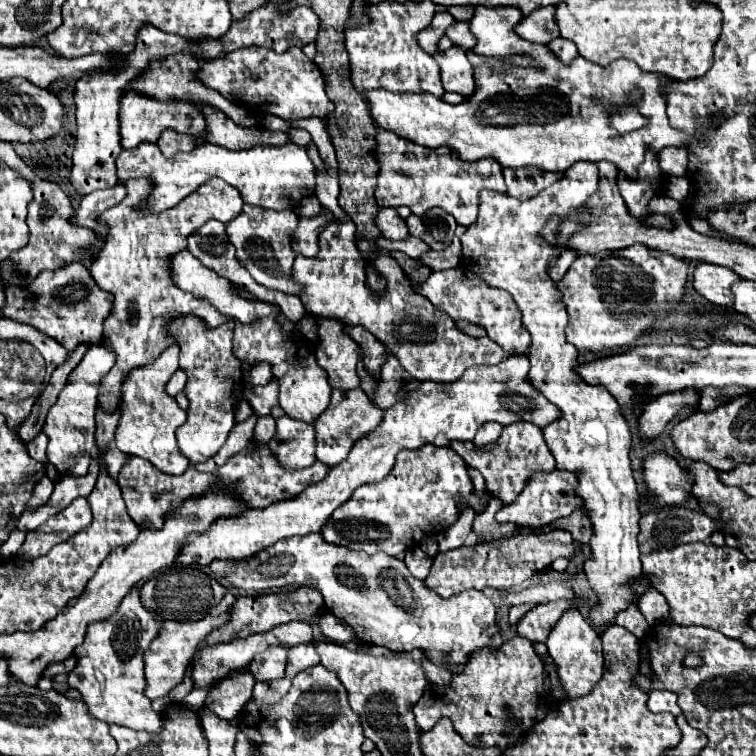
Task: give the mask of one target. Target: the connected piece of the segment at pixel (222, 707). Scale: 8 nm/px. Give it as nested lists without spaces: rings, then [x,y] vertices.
[[[239,674],[235,678],[223,680],[213,692],[207,696],[205,706],[213,710],[219,718],[233,720],[237,714],[243,712],[245,704],[251,700],[253,694],[253,676]]]

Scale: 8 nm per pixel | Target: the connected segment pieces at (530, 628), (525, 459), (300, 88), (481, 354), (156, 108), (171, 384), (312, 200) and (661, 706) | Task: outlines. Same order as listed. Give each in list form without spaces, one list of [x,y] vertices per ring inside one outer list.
[[[581,598],[575,600],[555,600],[549,604],[539,604],[533,610],[529,610],[519,622],[517,622],[517,634],[531,640],[531,642],[545,642],[549,636],[549,630],[557,624],[561,614],[571,608],[579,606]]]
[[[515,422],[515,424],[505,426],[501,438],[495,444],[489,444],[485,448],[475,448],[473,444],[467,444],[467,442],[453,442],[451,448],[469,466],[477,468],[483,474],[487,490],[505,504],[511,504],[523,492],[523,488],[529,484],[533,472],[555,470],[553,456],[549,454],[549,448],[545,448],[541,430],[537,426],[533,426],[531,422]]]
[[[251,46],[233,50],[219,58],[209,58],[197,70],[197,80],[237,106],[245,106],[251,112],[273,114],[283,120],[311,116],[325,120],[333,114],[333,102],[325,94],[325,80],[319,66],[295,46],[285,54]]]
[[[343,220],[327,226],[321,232],[319,254],[315,258],[295,258],[293,278],[297,278],[297,282],[303,286],[301,300],[305,310],[309,314],[337,318],[349,326],[363,326],[385,346],[389,342],[389,352],[399,360],[403,370],[407,370],[411,378],[419,382],[455,382],[469,366],[499,364],[509,356],[487,336],[467,336],[455,328],[455,322],[443,310],[437,310],[431,302],[425,302],[419,294],[413,294],[403,270],[387,252],[379,252],[373,258],[373,266],[381,276],[387,278],[387,294],[383,296],[375,296],[365,284],[367,264],[355,246],[353,222]]]
[[[127,92],[121,98],[119,110],[119,130],[121,130],[121,146],[125,150],[139,146],[141,142],[157,142],[163,130],[175,130],[179,134],[191,134],[195,138],[203,138],[205,134],[205,116],[197,106],[189,106],[187,102],[157,102],[153,98],[145,98],[135,92]]]
[[[177,370],[177,372],[171,376],[171,380],[165,384],[165,392],[167,392],[169,396],[173,396],[173,398],[175,398],[179,392],[183,392],[185,382],[187,382],[185,372],[183,372],[183,370]]]
[[[314,195],[308,196],[305,197],[303,202],[301,202],[299,216],[303,216],[303,218],[311,218],[313,214],[319,214],[319,210],[321,210],[321,204],[319,204],[319,200],[317,200]]]
[[[659,690],[649,692],[647,706],[651,712],[671,712],[675,716],[681,714],[681,708],[677,706],[677,694],[673,692],[659,692]]]

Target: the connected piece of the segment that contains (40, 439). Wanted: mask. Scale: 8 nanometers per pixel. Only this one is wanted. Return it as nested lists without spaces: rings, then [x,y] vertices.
[[[41,432],[41,434],[37,434],[37,438],[35,438],[33,442],[29,442],[29,444],[27,444],[27,452],[29,452],[29,456],[31,456],[33,460],[41,462],[41,464],[45,464],[45,462],[47,462],[45,448],[47,448],[47,438],[45,438],[45,434],[43,434],[43,432]]]

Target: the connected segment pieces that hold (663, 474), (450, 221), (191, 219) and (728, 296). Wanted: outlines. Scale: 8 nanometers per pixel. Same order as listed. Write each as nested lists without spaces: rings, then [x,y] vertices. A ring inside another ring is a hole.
[[[655,452],[649,454],[643,464],[645,484],[651,494],[649,500],[655,506],[675,506],[687,500],[693,476],[687,470],[683,470],[673,456],[665,452]]]
[[[429,210],[429,214],[423,214],[421,218],[411,214],[407,218],[407,228],[409,234],[421,238],[431,250],[445,250],[453,240],[457,222],[443,210]]]
[[[219,178],[207,180],[195,190],[195,194],[161,214],[141,214],[141,210],[137,210],[141,198],[145,198],[145,194],[149,192],[149,182],[129,180],[125,188],[125,200],[105,210],[99,218],[99,222],[105,222],[109,226],[109,236],[105,248],[89,268],[97,286],[115,296],[111,314],[103,322],[105,332],[101,338],[101,344],[117,354],[115,366],[109,370],[99,386],[97,406],[107,412],[117,410],[121,402],[121,384],[131,370],[151,364],[161,352],[177,346],[177,338],[167,330],[171,320],[179,316],[197,316],[207,324],[207,328],[221,326],[223,322],[231,320],[215,306],[211,306],[205,298],[197,298],[191,292],[181,290],[171,278],[169,262],[179,250],[187,248],[187,236],[203,226],[207,220],[213,218],[227,224],[229,220],[237,218],[243,208],[237,190],[233,190]]]
[[[697,264],[693,288],[699,296],[703,296],[707,302],[715,306],[731,306],[733,304],[731,284],[735,280],[739,280],[739,276],[733,274],[733,270],[725,270],[723,266],[713,264]]]

